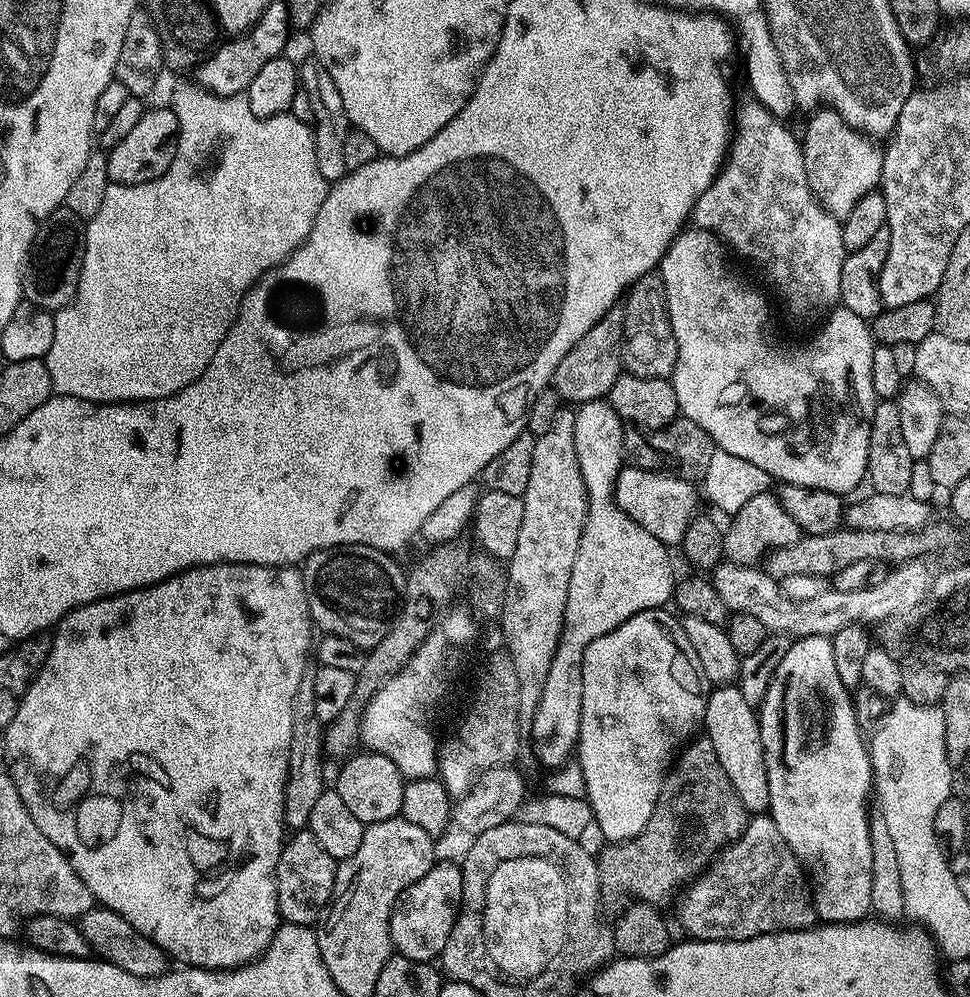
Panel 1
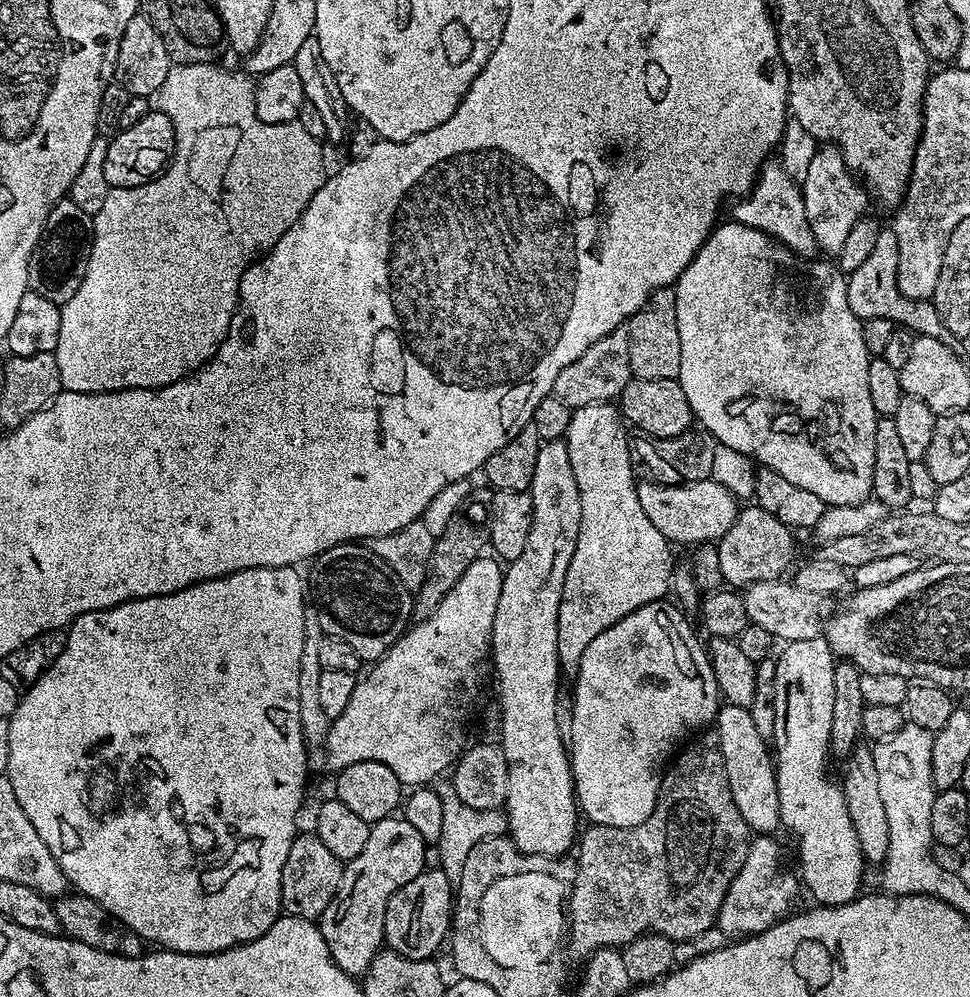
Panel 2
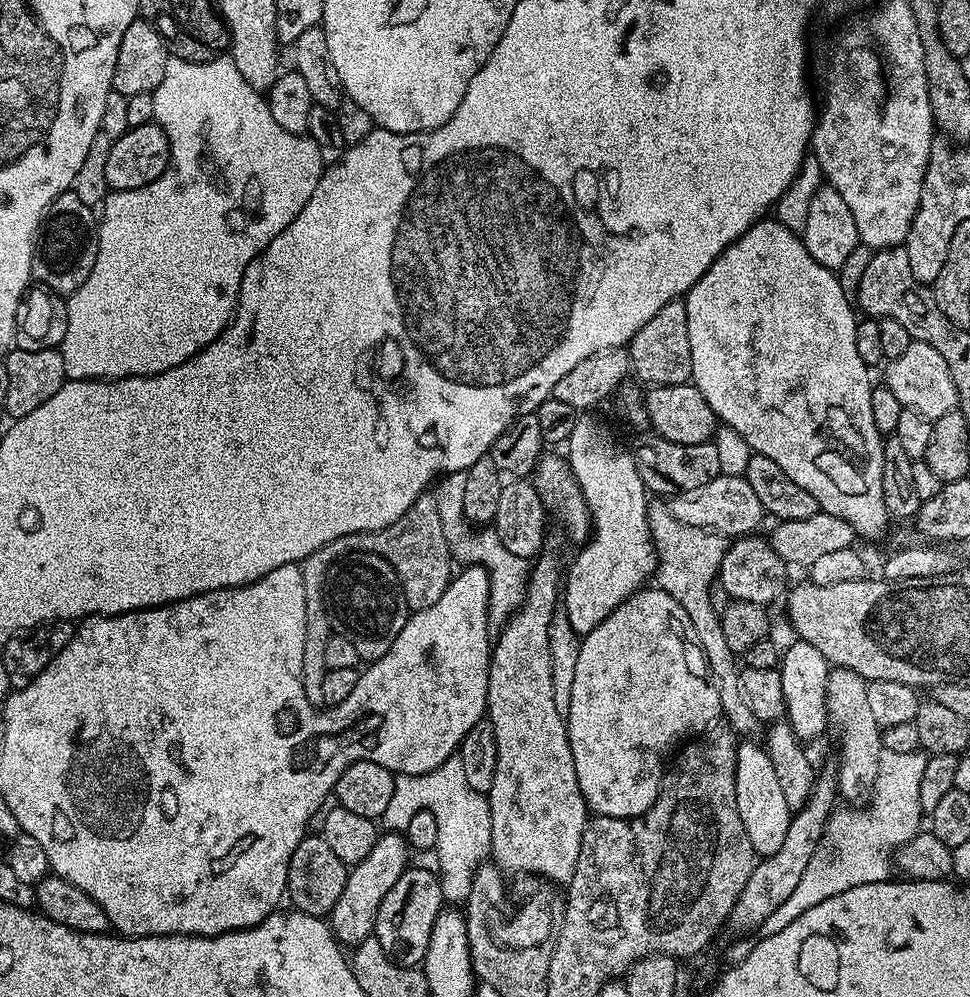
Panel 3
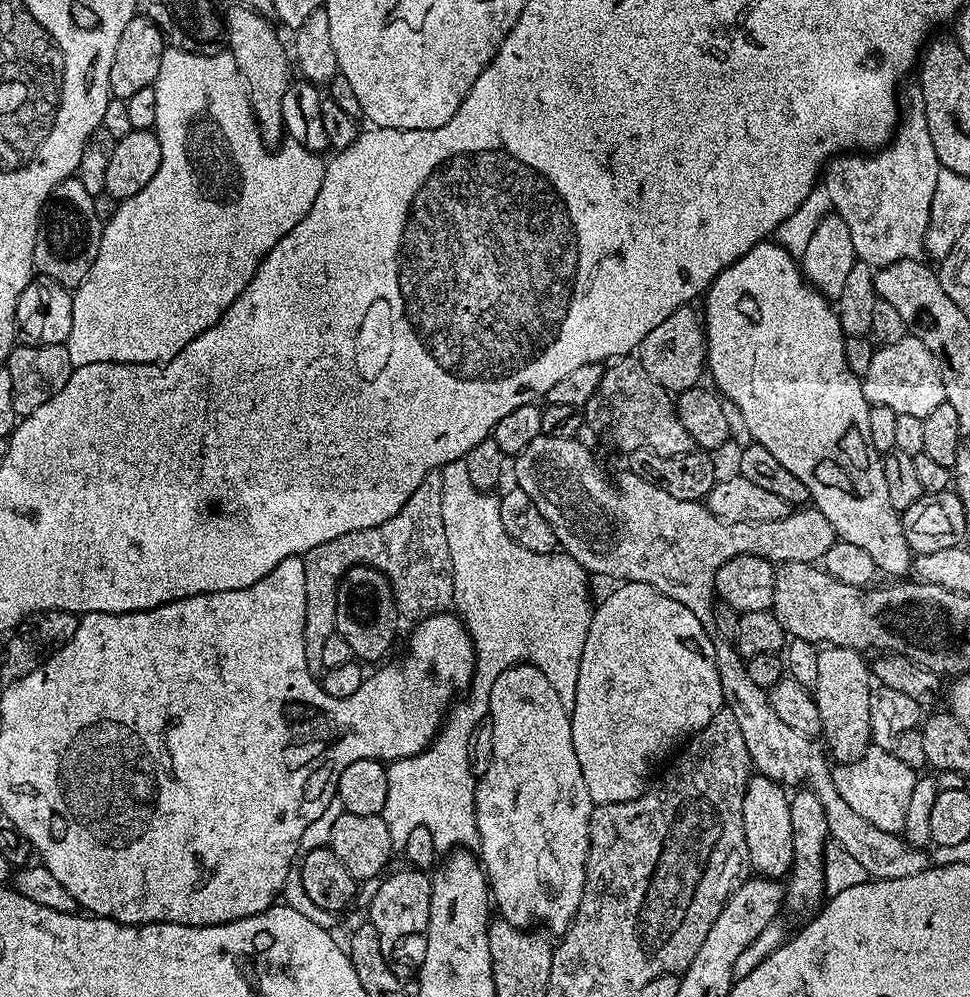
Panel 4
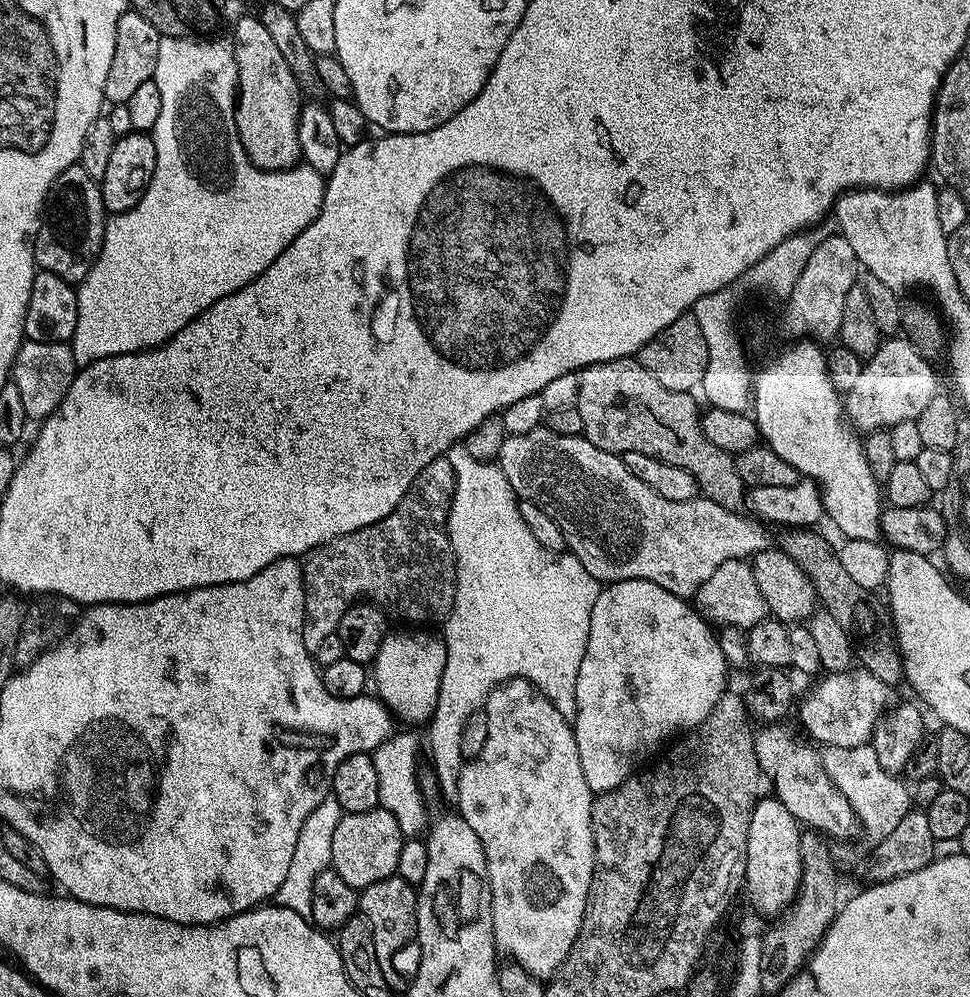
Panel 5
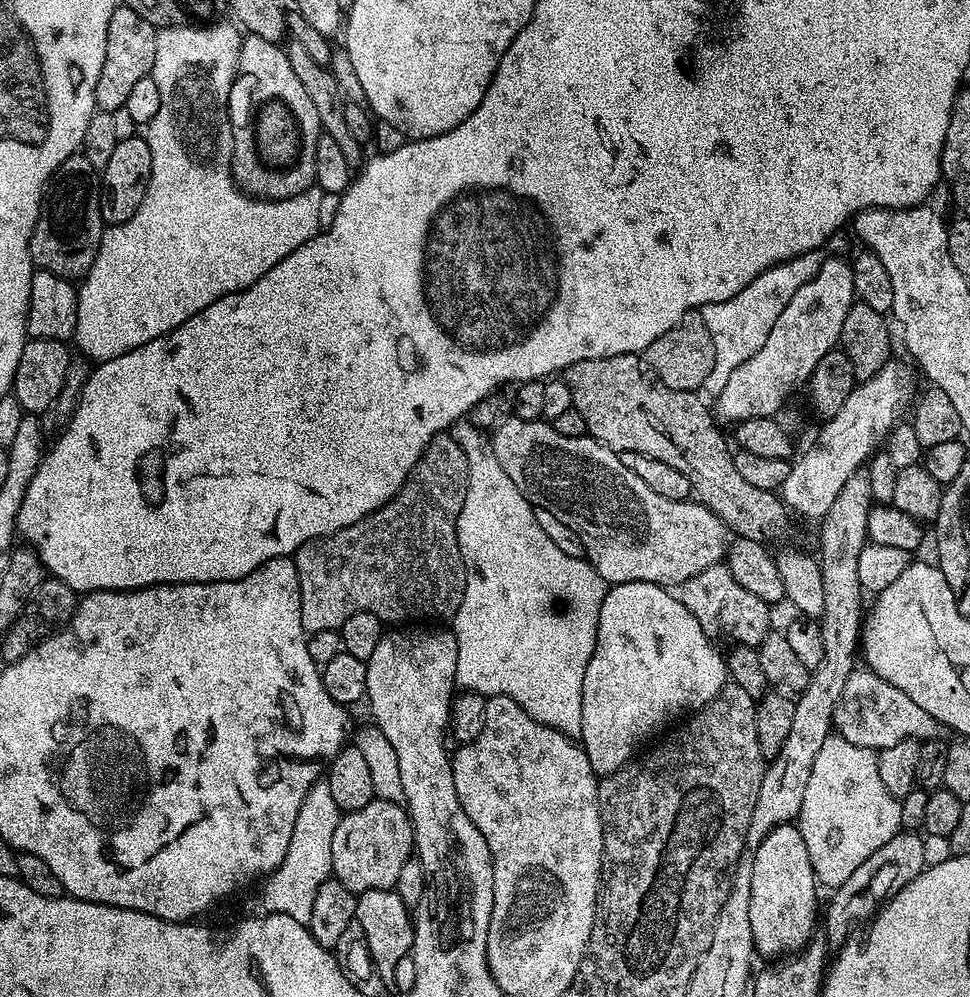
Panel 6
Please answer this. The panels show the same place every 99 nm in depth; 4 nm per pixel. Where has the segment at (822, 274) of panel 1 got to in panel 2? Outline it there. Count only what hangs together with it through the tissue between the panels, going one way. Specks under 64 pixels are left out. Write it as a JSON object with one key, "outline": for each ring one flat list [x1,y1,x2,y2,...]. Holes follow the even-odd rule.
{"outline":[[765,163,764,167,760,169,760,175,756,177,751,192,733,203,736,205,732,208,731,219,737,224,754,226,754,230,762,230,801,258,811,257,814,248,810,243,812,232,806,222,803,191,784,167,781,167,779,163,772,163]]}

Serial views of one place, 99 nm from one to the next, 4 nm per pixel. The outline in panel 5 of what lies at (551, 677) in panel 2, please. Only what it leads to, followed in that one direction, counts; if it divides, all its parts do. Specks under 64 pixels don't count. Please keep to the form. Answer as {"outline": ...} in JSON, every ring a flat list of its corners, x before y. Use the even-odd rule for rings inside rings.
{"outline":[[507,680,505,684,497,684,496,689,488,695,482,705,486,718,486,742,482,742,482,750,474,759,467,761,458,774,458,782,454,799,458,807,458,815,478,834,482,842,482,850,488,867,488,881,492,895,492,943,497,953,505,952,509,961,521,964,532,976,551,978,559,973,564,959,570,954,574,942,578,938,578,930,582,926,582,918,586,914,588,891,592,885,592,875,596,873,596,847,592,841,592,802,594,794,590,786,586,786,586,778,582,774,582,758,578,758,578,742,569,717,558,714,552,703,537,692,529,680]]}

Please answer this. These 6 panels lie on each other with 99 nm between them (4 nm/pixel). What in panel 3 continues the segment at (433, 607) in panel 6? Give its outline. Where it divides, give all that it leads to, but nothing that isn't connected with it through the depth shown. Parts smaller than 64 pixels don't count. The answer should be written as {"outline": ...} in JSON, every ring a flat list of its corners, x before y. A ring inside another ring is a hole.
{"outline":[[432,494,419,496,414,502,414,506,410,506,410,510,406,510,406,514,402,514,402,518,398,518,398,522,390,522,390,526,377,532,355,532,349,536,343,536,318,550,314,550,314,554,306,557,300,564,302,586,306,586,306,630,302,646,302,686,306,690,306,698,310,698,310,702,317,706,324,704,322,678,326,678,328,673,326,662,322,659,326,638,330,635,330,616,326,611,326,577,328,569,332,567,337,558,353,552,373,552,386,558,386,562,390,562,390,566,396,571,396,577,400,579,400,585,404,591,404,601,408,603,412,612,426,610,426,606,434,606,434,602,438,602,438,598,442,598,448,581,454,575,454,561,448,550,448,540,442,534,442,520,438,518,438,502,435,495]]}

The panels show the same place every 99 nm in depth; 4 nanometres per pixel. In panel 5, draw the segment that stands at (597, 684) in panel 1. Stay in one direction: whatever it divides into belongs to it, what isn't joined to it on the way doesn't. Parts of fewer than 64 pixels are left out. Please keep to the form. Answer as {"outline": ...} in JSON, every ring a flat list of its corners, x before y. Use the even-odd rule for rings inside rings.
{"outline":[[613,580,607,586,601,587,598,602,594,602,594,610,590,614,590,634,586,642,586,654,582,654,582,666,578,666,576,683,574,731,578,742,578,758,582,758,582,774,586,778,586,786,590,786,593,794,609,792,622,786,622,782,626,782,643,765,640,764,643,760,651,761,673,738,687,734,702,722,706,722,710,710,714,710,716,703,725,694,724,683,727,682,728,675,730,675,730,669,723,660,713,625,705,620,685,597,670,594,670,590,662,590,662,586,645,580]]}

